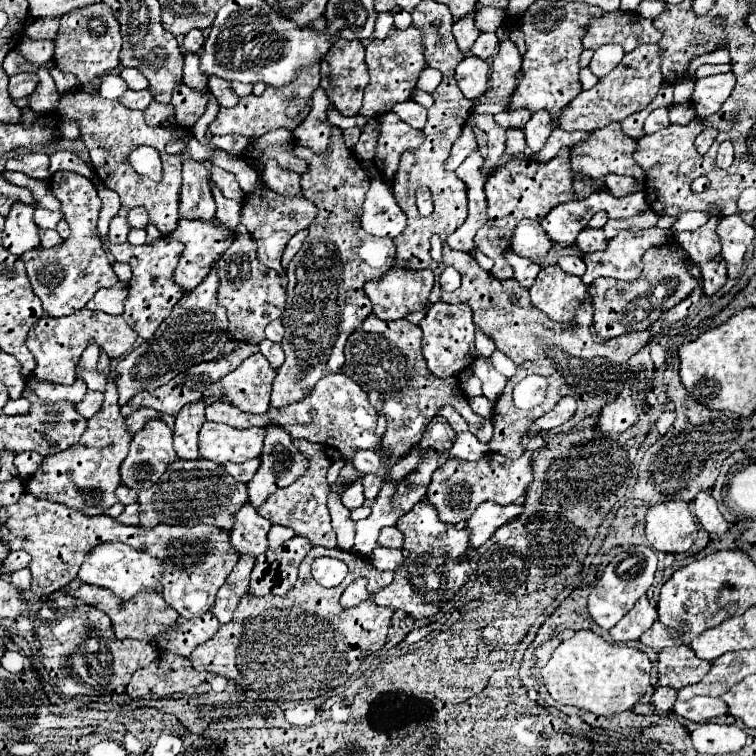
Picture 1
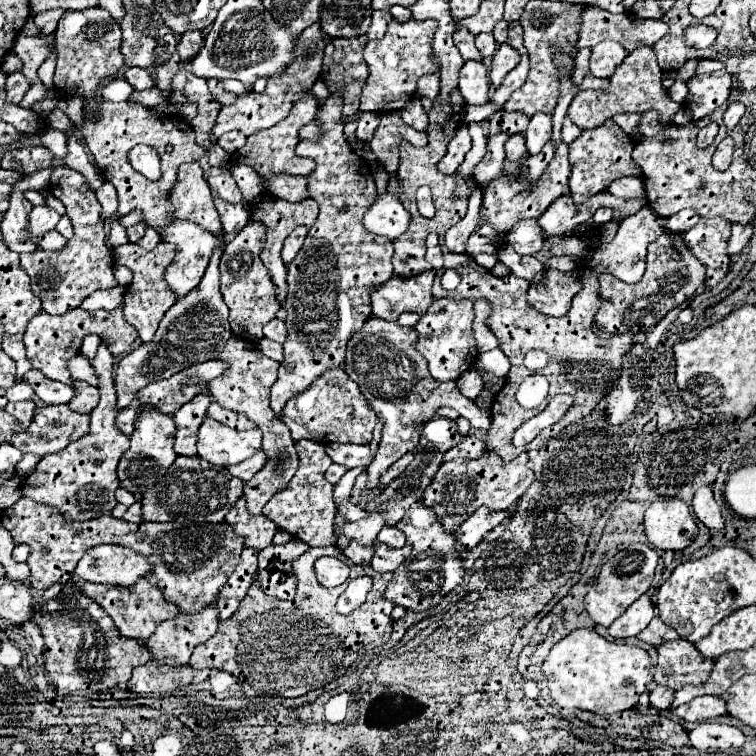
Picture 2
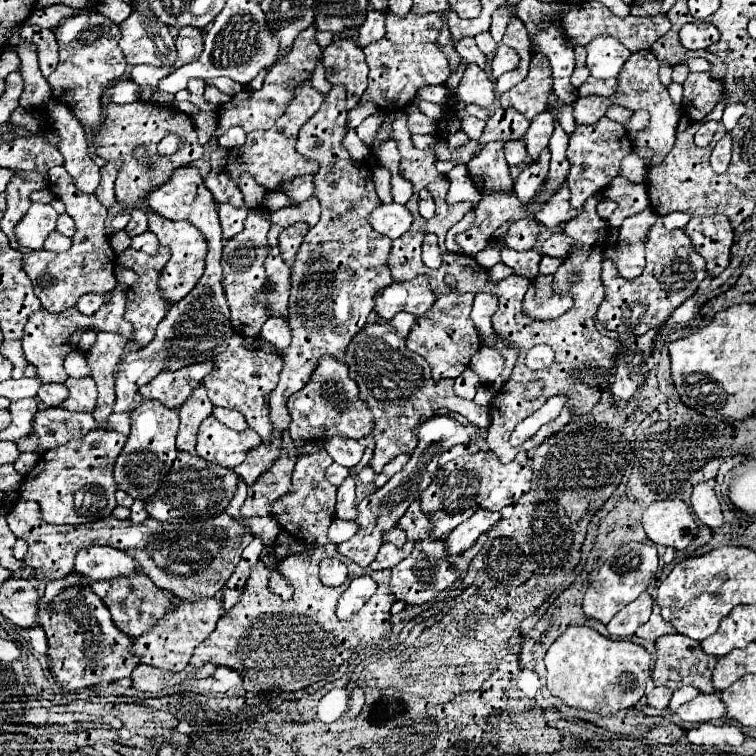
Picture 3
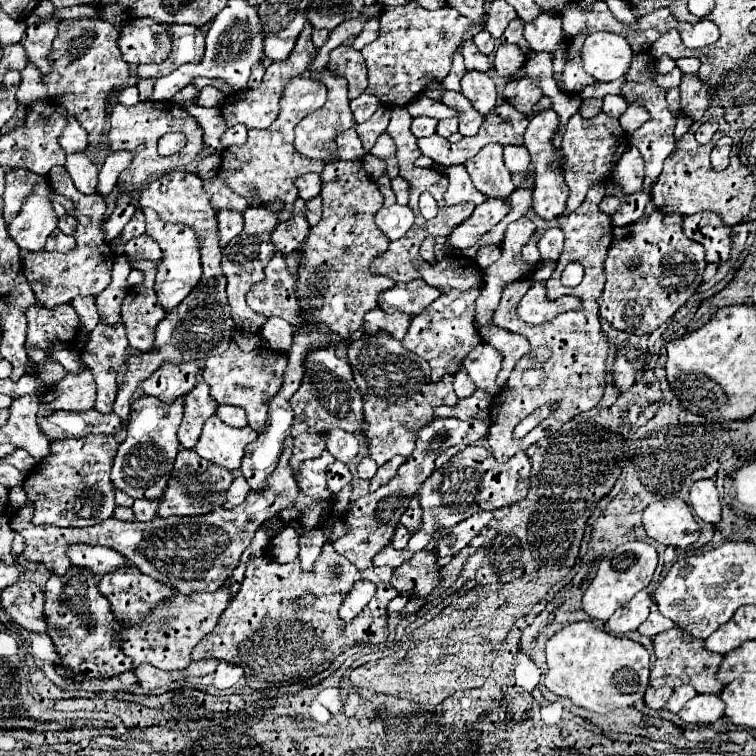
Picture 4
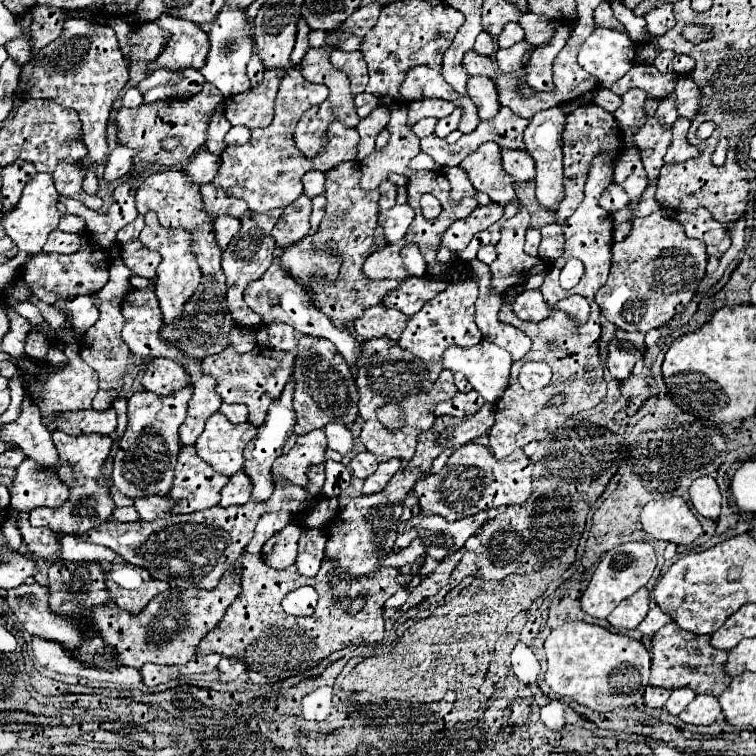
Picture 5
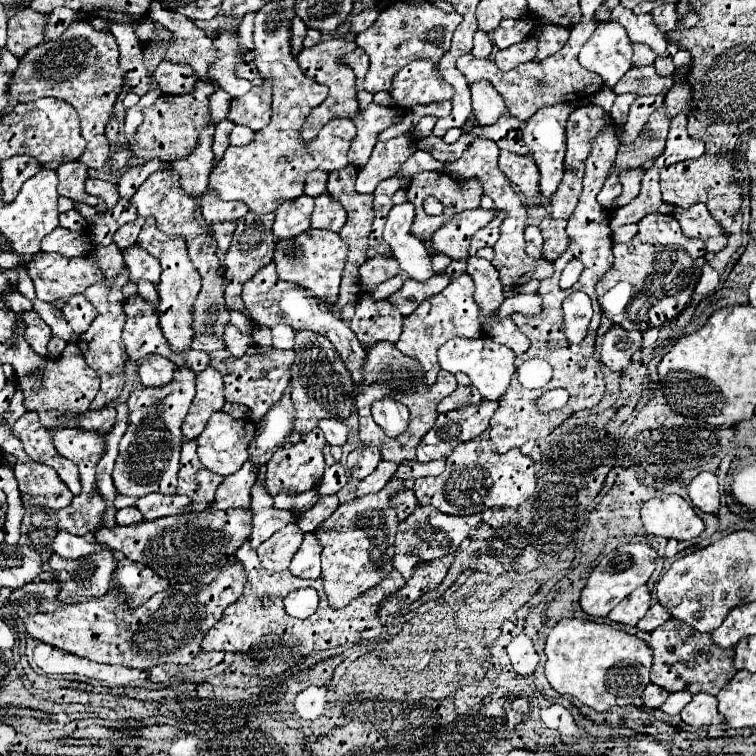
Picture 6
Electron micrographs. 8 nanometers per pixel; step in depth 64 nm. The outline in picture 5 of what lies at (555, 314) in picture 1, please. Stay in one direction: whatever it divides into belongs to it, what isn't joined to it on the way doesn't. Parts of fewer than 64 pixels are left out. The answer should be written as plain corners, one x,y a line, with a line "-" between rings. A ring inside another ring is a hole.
526,290
518,294
510,306
512,306
512,312
522,320
538,322
550,314
550,308
548,304
544,304
540,290
-
574,294
574,296
564,298
564,300
559,301
558,307
562,311
568,312
576,324
585,323
588,320
588,316
590,316
590,304
580,294

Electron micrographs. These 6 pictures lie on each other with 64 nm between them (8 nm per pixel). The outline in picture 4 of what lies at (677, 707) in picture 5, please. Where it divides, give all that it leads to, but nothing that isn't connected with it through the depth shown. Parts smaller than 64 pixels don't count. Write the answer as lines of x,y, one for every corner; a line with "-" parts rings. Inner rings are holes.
682,686
682,688
676,688
674,694
670,696
670,700
666,702
666,710
678,714
680,708
690,700
690,686

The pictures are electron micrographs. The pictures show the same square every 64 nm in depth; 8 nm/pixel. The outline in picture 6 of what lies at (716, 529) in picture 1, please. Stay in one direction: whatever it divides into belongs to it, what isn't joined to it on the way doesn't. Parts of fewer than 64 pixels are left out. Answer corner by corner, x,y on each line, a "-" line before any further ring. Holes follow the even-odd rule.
700,472
690,482
690,500
694,506
698,506
704,512
710,512
710,514
718,512
720,492
718,492
718,482
714,472

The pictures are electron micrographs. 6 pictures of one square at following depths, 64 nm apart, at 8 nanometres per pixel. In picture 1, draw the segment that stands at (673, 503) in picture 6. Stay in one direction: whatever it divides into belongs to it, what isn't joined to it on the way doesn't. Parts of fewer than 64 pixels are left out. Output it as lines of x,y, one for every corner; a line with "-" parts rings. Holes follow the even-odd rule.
682,500
654,504
646,514
646,538
654,550
686,552
698,536
690,508

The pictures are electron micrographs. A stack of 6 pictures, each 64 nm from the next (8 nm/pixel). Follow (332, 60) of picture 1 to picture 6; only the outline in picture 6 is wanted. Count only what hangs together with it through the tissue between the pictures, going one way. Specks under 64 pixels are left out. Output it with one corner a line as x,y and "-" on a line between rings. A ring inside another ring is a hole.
356,48
356,50
350,52
348,56
344,56
344,64
348,64
348,66
354,70
356,82
362,84
364,74
366,74
366,70
368,70
368,54
364,54
362,48

